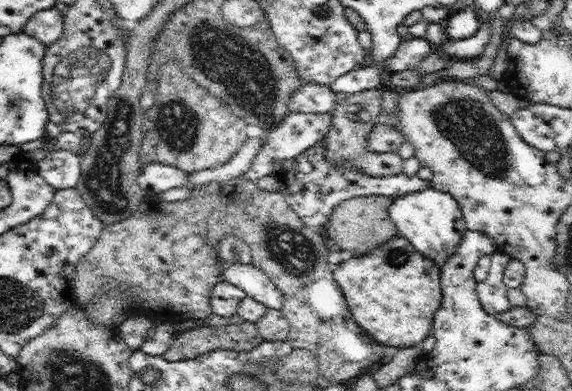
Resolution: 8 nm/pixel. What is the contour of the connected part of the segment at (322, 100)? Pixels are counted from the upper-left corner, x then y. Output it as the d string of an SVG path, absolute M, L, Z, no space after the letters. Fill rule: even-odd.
M305 82L290 97L288 110L290 113L331 113L335 108L335 94L329 87L330 84Z

